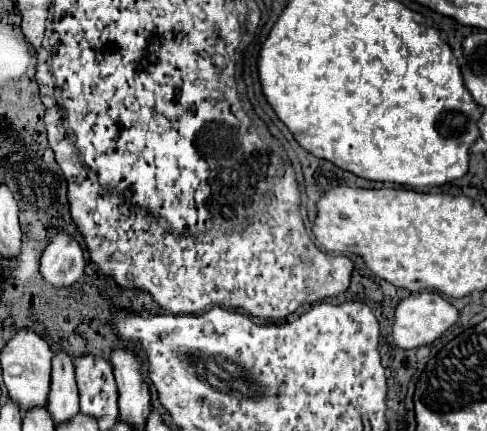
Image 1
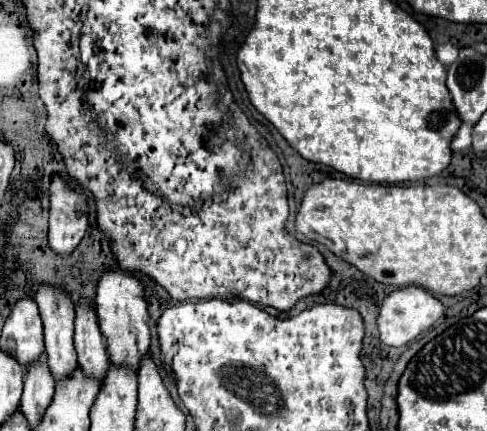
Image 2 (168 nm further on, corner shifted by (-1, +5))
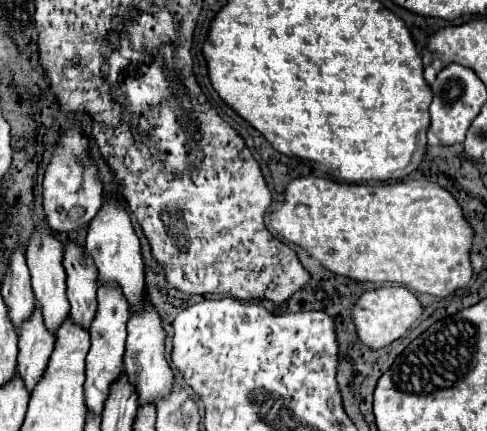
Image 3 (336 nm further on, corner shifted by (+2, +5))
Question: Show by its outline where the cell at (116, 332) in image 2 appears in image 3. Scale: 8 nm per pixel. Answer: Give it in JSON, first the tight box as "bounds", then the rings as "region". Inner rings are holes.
{"bounds":[85,198,145,310],"region":[[[115,198],[105,202],[99,208],[99,214],[95,214],[95,218],[91,220],[89,230],[87,230],[85,248],[93,256],[95,264],[97,264],[99,280],[101,282],[117,282],[121,286],[123,294],[127,296],[127,302],[135,310],[139,306],[139,302],[141,302],[143,288],[145,288],[145,266],[143,266],[143,258],[141,258],[139,238],[137,238],[137,234],[133,230],[131,218],[125,212],[125,208],[121,208],[117,204]]]}

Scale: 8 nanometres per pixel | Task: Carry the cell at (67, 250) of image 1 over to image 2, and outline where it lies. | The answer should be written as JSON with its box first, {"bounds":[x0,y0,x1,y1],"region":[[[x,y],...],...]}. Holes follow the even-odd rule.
{"bounds":[48,176,88,256],"region":[[[60,176],[52,178],[52,188],[50,188],[50,232],[48,232],[48,242],[54,254],[58,256],[70,256],[76,246],[80,244],[86,228],[88,228],[88,206],[86,206],[86,196],[80,192],[70,190]]]}

